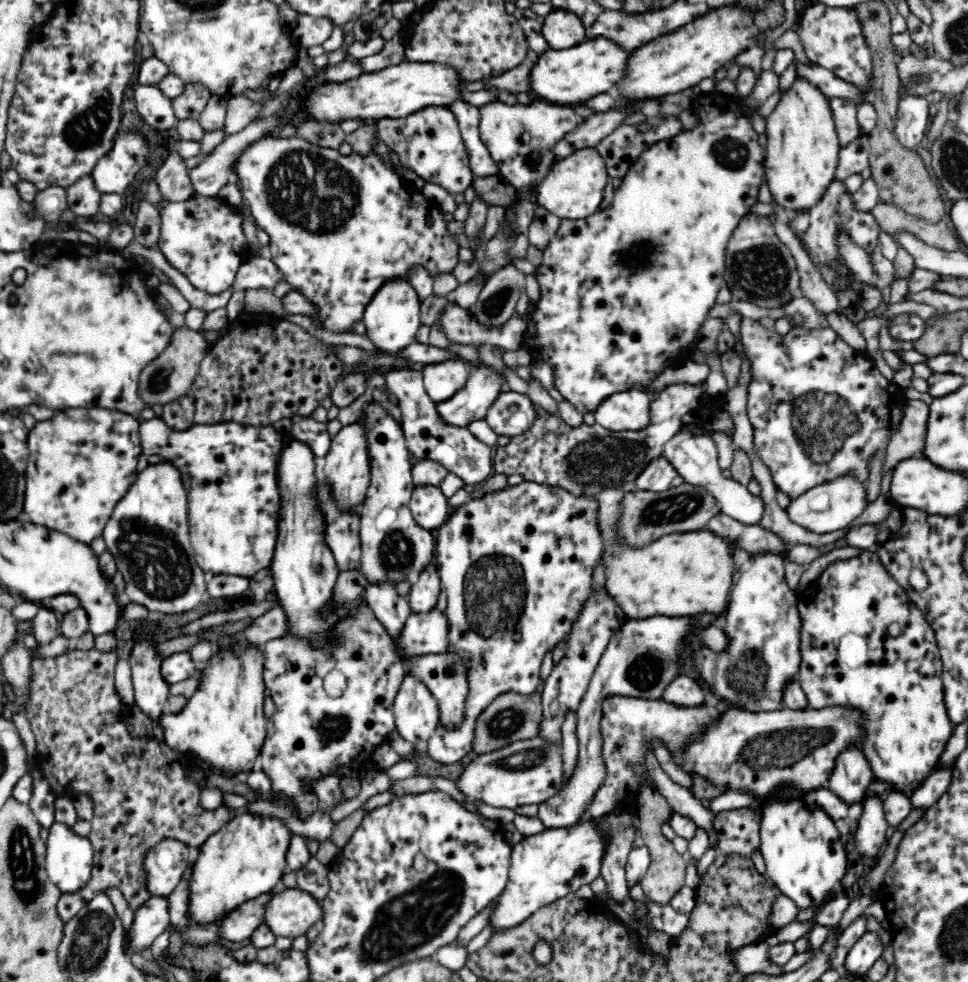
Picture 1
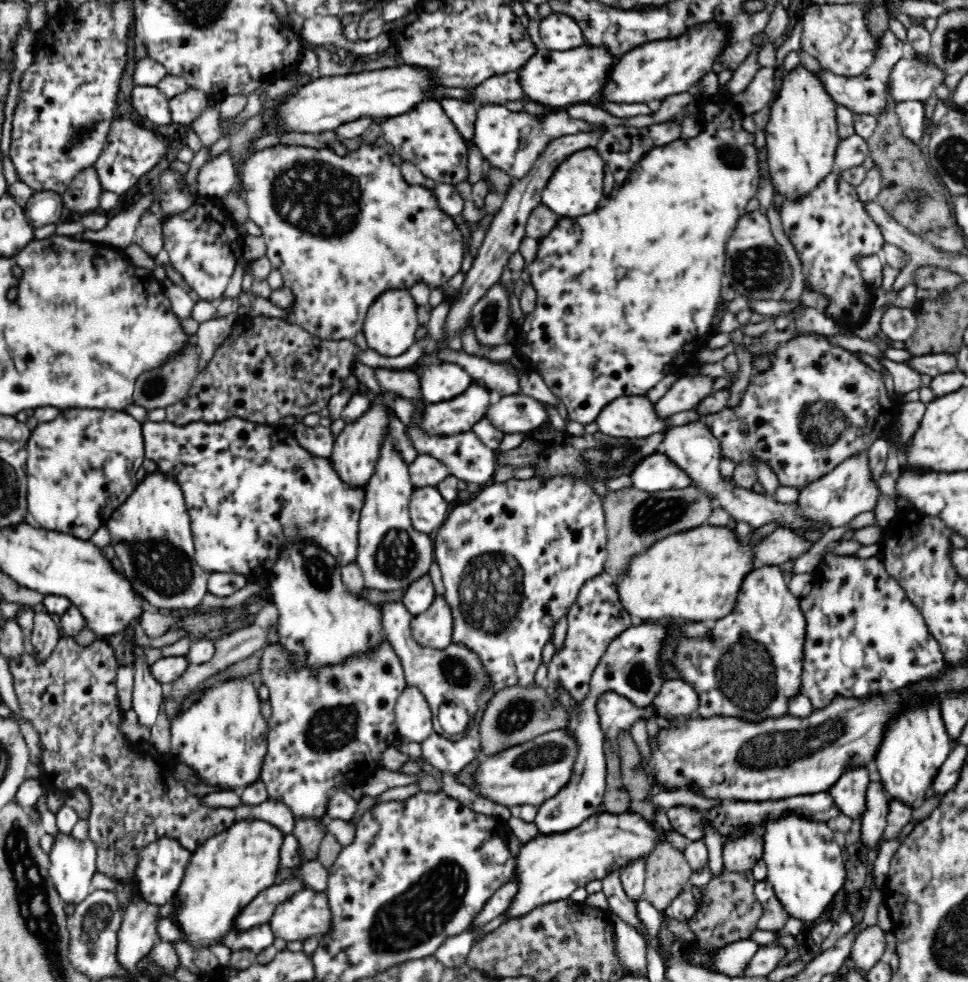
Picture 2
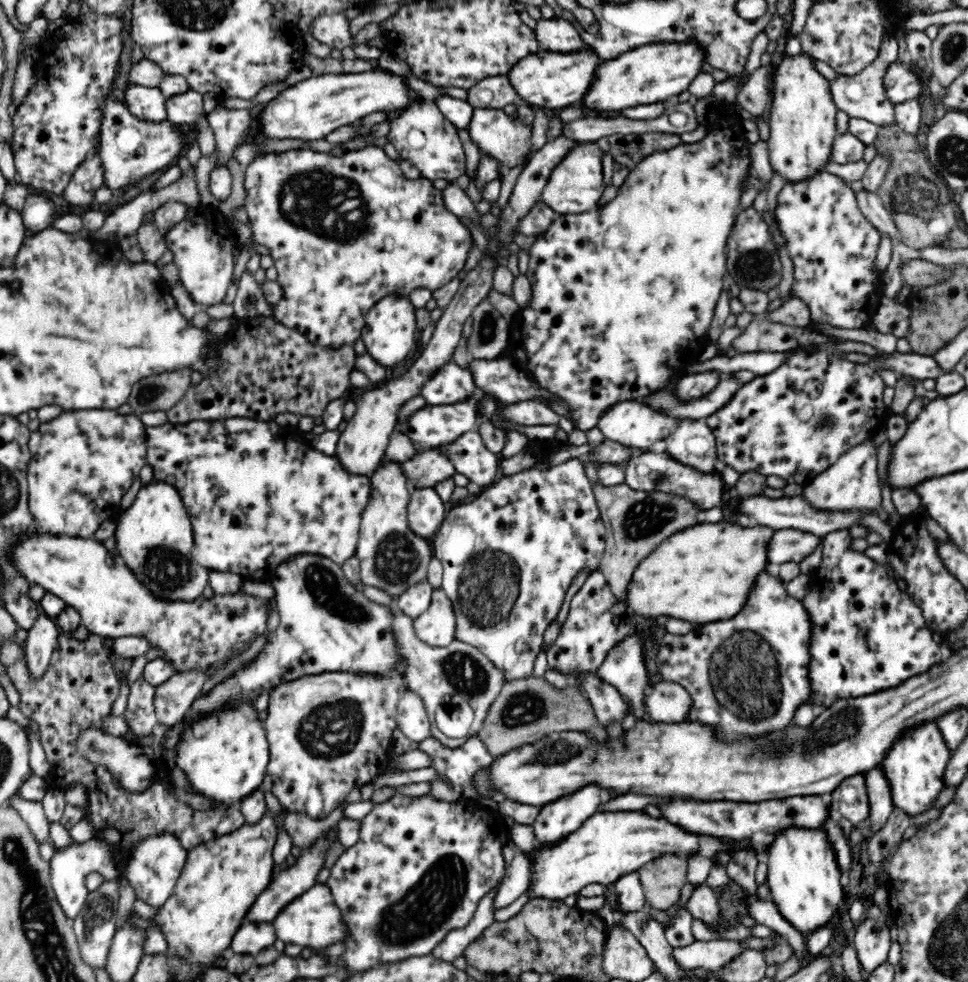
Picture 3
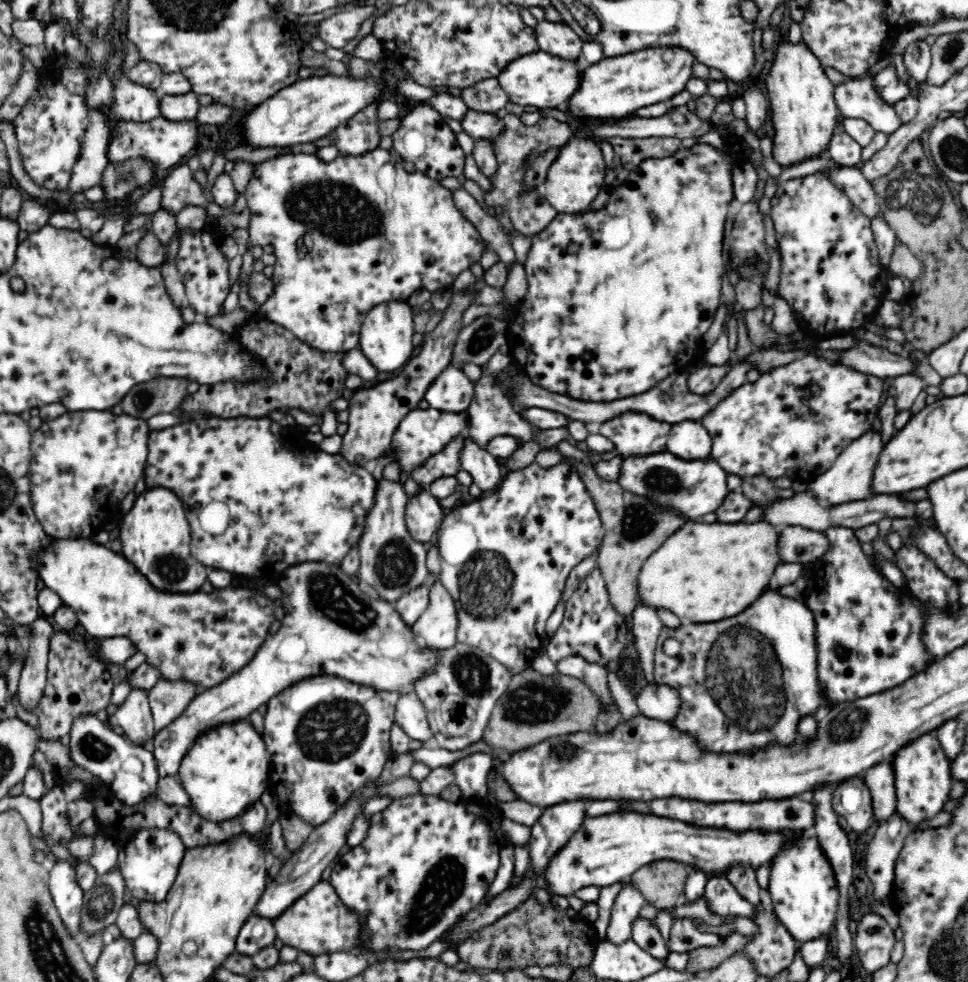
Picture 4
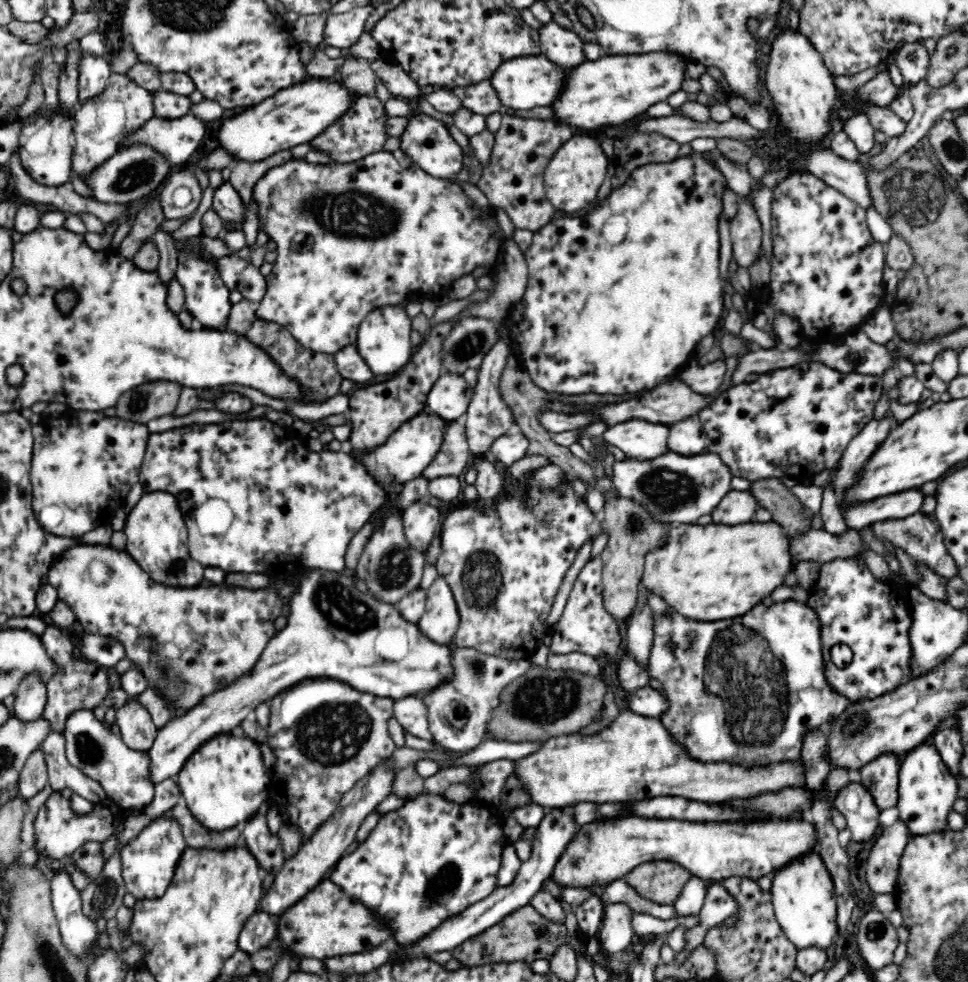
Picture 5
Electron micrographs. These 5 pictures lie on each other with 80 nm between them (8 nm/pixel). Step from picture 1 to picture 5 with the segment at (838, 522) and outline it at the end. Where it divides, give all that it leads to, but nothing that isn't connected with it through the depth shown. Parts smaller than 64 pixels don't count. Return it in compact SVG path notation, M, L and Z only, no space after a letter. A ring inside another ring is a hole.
M888 410L881 418L872 418L864 424L864 428L852 438L842 453L837 471L831 476L837 495L854 482L858 472L864 468L862 464L880 448L895 424L893 414Z

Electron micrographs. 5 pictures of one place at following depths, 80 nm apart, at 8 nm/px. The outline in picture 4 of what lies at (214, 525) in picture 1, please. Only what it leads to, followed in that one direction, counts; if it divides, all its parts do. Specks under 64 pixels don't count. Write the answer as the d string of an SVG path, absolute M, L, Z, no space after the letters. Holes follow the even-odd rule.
M198 417L171 428L150 431L148 454L143 476L145 490L166 487L176 493L183 502L189 526L192 526L192 556L206 566L226 570L233 575L258 576L266 568L264 548L266 540L272 540L272 532L286 530L292 534L284 548L284 560L274 564L276 572L282 572L306 564L322 562L341 568L344 558L356 546L366 526L368 511L374 506L377 484L372 473L364 467L350 464L342 454L328 454L313 448L304 441L290 437L289 428L270 417ZM208 502L226 502L230 511L230 524L224 534L214 536L200 528L198 510Z

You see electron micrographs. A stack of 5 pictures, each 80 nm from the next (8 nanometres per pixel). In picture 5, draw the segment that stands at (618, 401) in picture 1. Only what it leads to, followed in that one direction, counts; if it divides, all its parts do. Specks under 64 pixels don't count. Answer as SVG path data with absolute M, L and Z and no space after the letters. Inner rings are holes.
M644 420L621 422L603 432L604 440L617 446L626 458L636 461L653 461L669 451L669 427Z

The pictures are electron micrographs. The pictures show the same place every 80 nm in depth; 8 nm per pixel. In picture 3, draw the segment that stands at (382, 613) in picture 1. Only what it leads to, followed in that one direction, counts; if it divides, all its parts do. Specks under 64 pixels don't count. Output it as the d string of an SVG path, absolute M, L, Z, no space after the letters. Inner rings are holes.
M393 608L393 631L406 659L406 680L409 690L420 696L427 710L431 736L452 749L460 748L472 733L478 736L494 699L500 694L505 680L498 669L482 651L458 639L445 647L424 644L417 636L413 620Z

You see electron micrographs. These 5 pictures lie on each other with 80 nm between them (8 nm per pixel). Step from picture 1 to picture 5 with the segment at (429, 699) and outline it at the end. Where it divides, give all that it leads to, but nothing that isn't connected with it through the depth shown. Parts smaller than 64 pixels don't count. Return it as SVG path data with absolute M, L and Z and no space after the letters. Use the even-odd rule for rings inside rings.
M407 696L394 701L393 715L403 730L410 734L430 740L433 738L428 726L427 706L422 698Z

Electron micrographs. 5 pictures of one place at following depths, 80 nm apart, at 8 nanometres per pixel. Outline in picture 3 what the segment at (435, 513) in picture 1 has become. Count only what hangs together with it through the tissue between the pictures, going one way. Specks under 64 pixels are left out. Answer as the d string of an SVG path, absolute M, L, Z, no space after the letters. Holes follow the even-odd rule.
M434 487L411 489L407 506L409 528L421 538L430 540L444 523L448 505L436 494Z

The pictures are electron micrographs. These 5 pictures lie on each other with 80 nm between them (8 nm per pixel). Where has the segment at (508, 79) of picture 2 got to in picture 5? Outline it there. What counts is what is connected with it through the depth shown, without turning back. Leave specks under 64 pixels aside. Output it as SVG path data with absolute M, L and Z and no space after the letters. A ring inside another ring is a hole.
M484 80L473 86L453 89L461 104L475 114L488 116L496 113L501 107L496 91L490 85L489 80Z

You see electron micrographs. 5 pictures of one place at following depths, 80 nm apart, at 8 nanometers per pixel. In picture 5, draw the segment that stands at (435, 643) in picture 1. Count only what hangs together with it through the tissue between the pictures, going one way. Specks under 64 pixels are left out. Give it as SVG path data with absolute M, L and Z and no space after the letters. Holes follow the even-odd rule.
M439 573L436 577L434 583L425 591L427 595L426 610L417 625L422 634L425 634L430 640L450 645L452 638L454 638L456 631L459 629L460 615L452 589Z

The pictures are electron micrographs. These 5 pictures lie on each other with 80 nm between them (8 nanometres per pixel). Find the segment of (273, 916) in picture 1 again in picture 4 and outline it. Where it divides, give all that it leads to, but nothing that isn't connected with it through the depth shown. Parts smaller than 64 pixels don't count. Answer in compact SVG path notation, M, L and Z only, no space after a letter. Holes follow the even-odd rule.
M329 880L320 881L304 896L296 899L296 902L277 916L273 923L277 938L286 946L292 946L314 958L321 954L361 950L363 947L359 914L341 901Z

